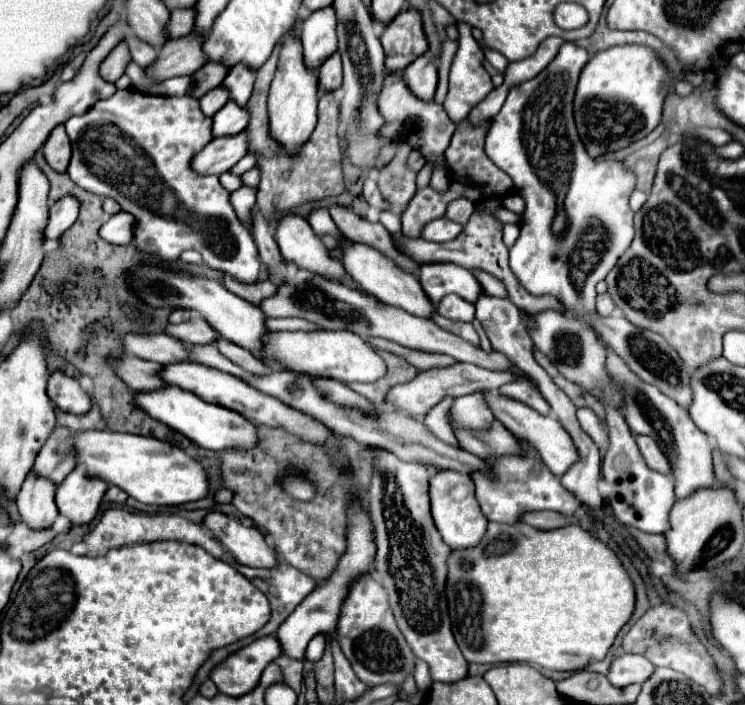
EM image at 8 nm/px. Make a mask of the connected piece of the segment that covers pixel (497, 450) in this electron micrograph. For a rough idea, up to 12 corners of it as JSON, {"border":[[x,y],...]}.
{"border":[[497,420],[487,434],[455,430],[461,448],[481,460],[523,454]]}

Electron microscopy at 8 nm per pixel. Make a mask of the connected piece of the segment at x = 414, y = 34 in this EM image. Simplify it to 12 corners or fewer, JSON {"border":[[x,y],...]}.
{"border":[[403,10],[381,36],[385,70],[403,72],[427,50],[417,10]]}

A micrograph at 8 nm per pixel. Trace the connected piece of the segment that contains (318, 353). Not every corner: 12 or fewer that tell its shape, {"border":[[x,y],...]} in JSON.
{"border":[[347,330],[273,332],[273,370],[345,384],[385,376],[383,358]]}

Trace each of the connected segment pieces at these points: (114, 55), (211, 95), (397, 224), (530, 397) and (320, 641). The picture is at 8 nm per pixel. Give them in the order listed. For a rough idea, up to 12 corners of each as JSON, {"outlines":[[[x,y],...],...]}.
{"outlines":[[[121,42],[99,64],[99,76],[115,82],[131,56]],[[219,88],[199,100],[201,112],[211,118],[227,104],[227,92]],[[391,210],[381,212],[379,222],[389,234],[401,234],[401,218]],[[527,376],[501,386],[499,394],[521,400],[539,414],[549,406]],[[317,634],[305,650],[305,660],[315,662],[325,650],[325,636]]]}

